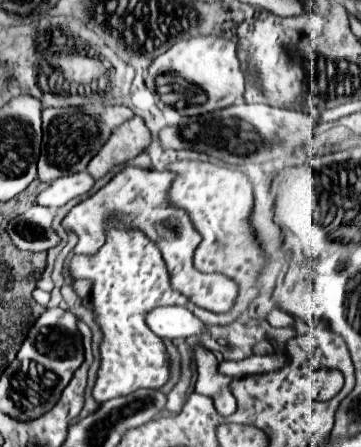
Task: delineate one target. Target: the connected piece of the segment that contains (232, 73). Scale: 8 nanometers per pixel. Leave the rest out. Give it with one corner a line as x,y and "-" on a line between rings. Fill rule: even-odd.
193,36
189,40
179,40
167,52
157,56
149,66
149,74
145,84
153,84
153,76
157,72
177,72
181,80
189,80
189,84
197,84
201,92
205,92
205,104
197,108
197,112
207,114
213,110
221,110
231,106
235,100
243,98
245,92
245,78
241,72
241,64
237,58
237,46
233,40
221,36

